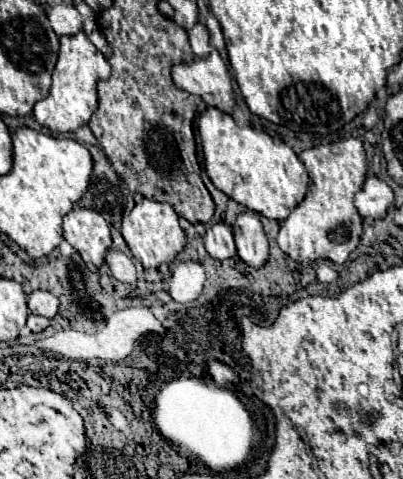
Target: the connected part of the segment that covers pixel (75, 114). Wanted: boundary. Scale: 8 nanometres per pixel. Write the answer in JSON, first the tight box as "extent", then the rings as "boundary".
{"extent":[34,32,110,134],"boundary":[[[78,32],[74,36],[62,36],[60,38],[60,56],[56,62],[56,68],[52,72],[52,88],[50,94],[36,102],[34,106],[34,118],[40,126],[48,128],[50,132],[66,134],[74,132],[78,126],[88,124],[90,116],[98,108],[98,94],[96,84],[100,80],[106,80],[110,76],[110,64],[102,56],[102,52],[88,40],[84,32]]]}

